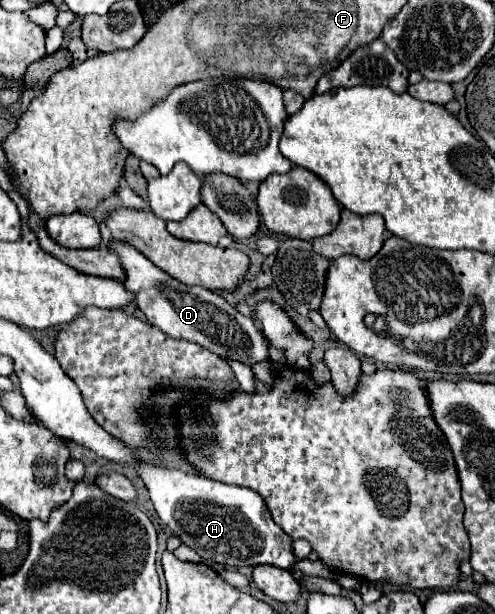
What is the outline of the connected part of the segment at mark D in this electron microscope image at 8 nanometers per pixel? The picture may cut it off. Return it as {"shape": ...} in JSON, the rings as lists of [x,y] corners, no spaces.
{"shape":[[[111,240],[109,250],[119,256],[121,266],[125,270],[125,286],[137,294],[137,306],[147,316],[149,324],[161,328],[165,334],[173,338],[183,338],[189,342],[197,342],[203,348],[211,350],[221,358],[233,358],[247,366],[255,362],[269,360],[267,342],[263,334],[255,328],[253,320],[235,310],[225,298],[217,292],[211,292],[201,286],[185,286],[179,280],[171,278],[167,272],[157,268],[149,258],[145,258],[133,244],[123,240]]]}

